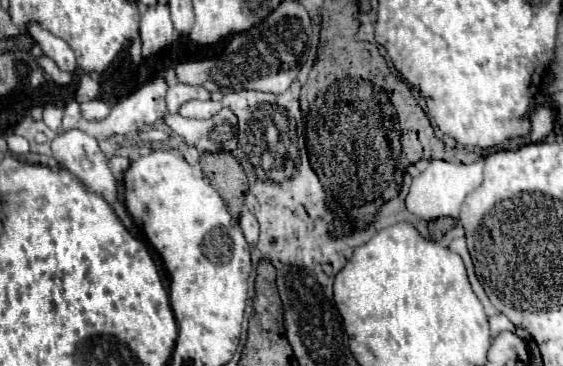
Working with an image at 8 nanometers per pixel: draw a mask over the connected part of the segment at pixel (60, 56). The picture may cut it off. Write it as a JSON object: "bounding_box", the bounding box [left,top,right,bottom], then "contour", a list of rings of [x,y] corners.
{"bounding_box":[27,21,77,73],"contour":[[[29,21],[29,23],[27,23],[27,31],[29,31],[29,35],[41,45],[43,53],[45,53],[47,57],[51,57],[51,59],[59,65],[61,71],[69,71],[69,73],[71,73],[71,71],[77,67],[75,55],[73,55],[71,47],[69,47],[63,39],[59,39],[59,37],[55,37],[55,35],[51,35],[49,31],[45,31],[37,21]]]}

